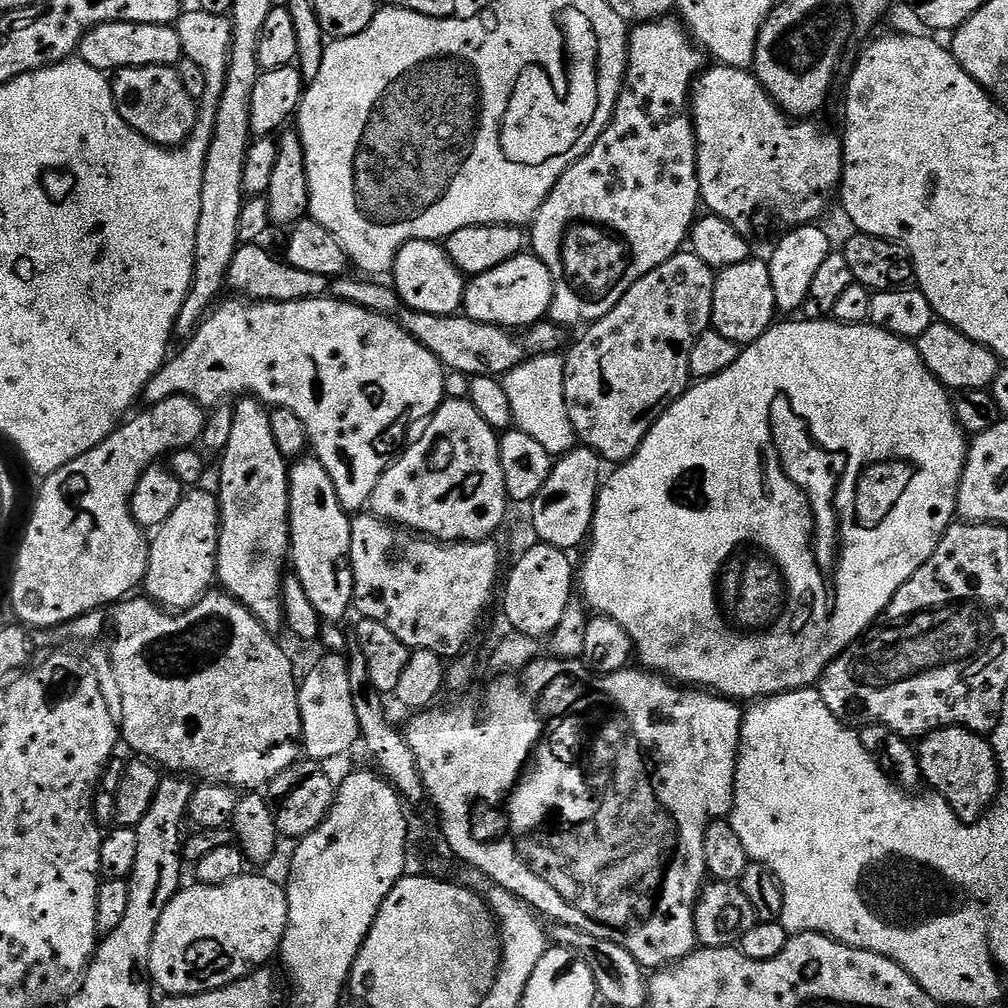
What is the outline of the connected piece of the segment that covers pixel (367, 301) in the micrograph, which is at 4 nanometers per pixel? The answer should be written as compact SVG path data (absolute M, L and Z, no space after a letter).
M351 275L337 276L331 281L327 295L333 300L341 300L347 304L357 304L371 312L377 312L380 316L389 318L398 315L400 327L406 329L414 339L434 358L438 358L449 373L461 372L464 378L474 376L495 376L503 378L510 370L514 370L525 360L534 356L551 356L559 353L565 347L564 332L561 325L552 323L545 318L539 324L533 324L523 333L524 340L515 340L513 333L507 328L499 328L486 322L471 320L469 316L457 314L455 316L435 316L434 314L422 314L412 308L402 307L400 296L396 293L391 283L375 284L375 279L360 278L364 280L351 280Z

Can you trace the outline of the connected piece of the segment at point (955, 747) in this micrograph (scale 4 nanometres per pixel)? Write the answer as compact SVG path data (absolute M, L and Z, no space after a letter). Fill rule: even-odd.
M939 728L930 733L930 735L923 737L919 741L918 747L916 748L916 756L920 759L920 774L925 785L929 784L931 791L937 796L941 796L942 799L949 804L954 810L954 814L959 820L964 820L967 824L975 824L981 816L984 815L985 811L992 807L997 792L1000 791L1000 766L996 762L996 755L992 749L991 743L981 733L971 732L968 728Z

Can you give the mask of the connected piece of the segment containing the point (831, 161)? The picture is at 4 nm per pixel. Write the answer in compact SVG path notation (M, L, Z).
M725 66L705 67L701 71L698 79L692 85L692 94L690 97L690 111L692 114L692 125L696 131L696 180L700 184L700 199L703 207L707 209L711 215L721 216L726 222L730 222L730 226L734 226L745 234L751 233L752 215L760 212L763 208L769 208L782 223L788 224L784 226L799 226L801 224L816 224L819 216L827 210L827 200L833 199L834 193L840 187L840 177L844 175L844 145L841 137L836 136L832 132L823 132L818 125L812 124L816 122L801 122L799 119L793 118L788 113L782 111L775 102L772 101L768 91L760 85L760 81L756 79L751 71L743 68L732 68Z

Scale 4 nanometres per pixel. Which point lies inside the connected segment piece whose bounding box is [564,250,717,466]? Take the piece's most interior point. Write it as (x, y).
(632, 365)

